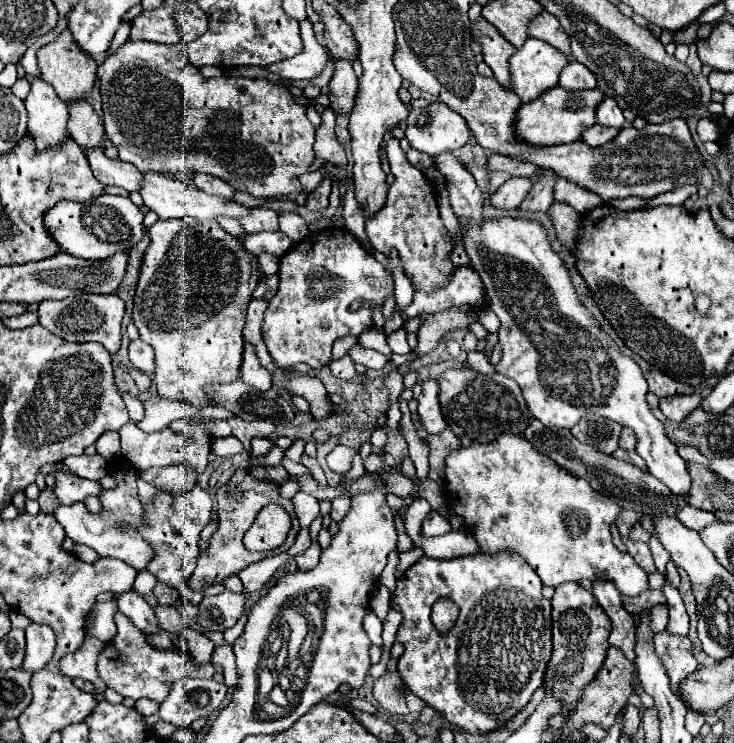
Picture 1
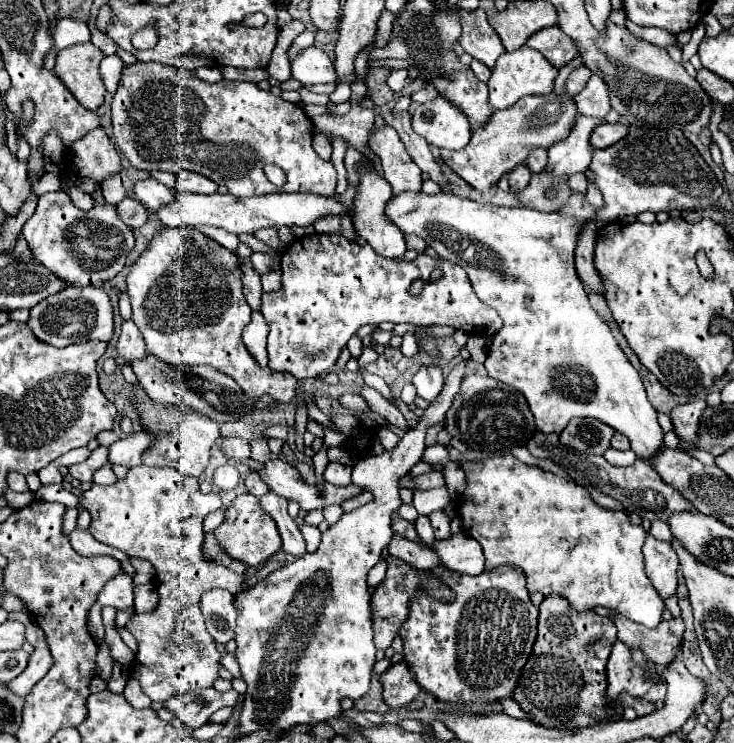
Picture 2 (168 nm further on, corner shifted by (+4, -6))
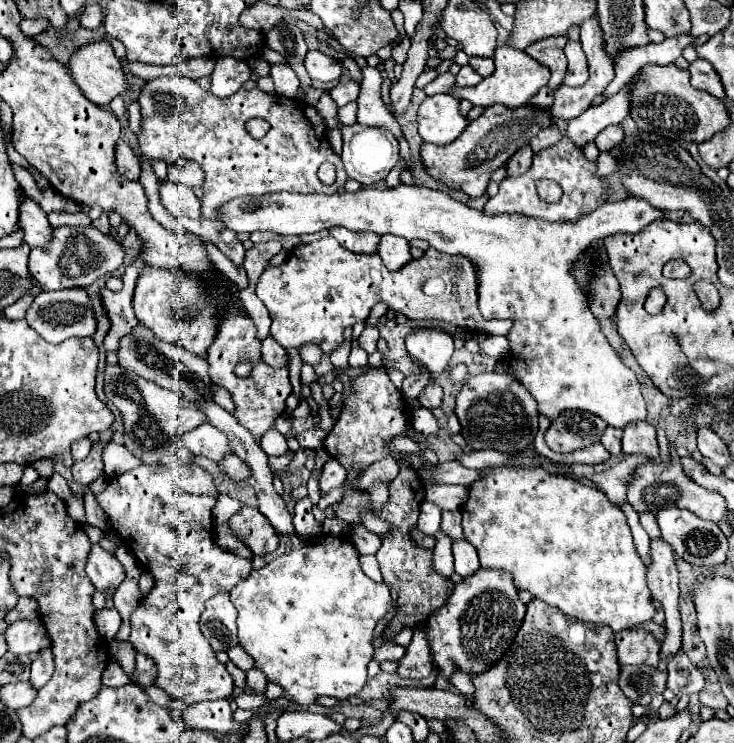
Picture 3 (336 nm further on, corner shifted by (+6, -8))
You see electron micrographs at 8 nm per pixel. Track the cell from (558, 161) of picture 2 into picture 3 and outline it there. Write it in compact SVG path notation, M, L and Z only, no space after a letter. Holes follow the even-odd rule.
M629 81L617 95L609 97L597 107L589 107L581 117L569 121L567 137L571 137L575 145L583 147L583 143L593 141L595 135L605 127L621 123L629 115L631 89L633 89L633 81Z

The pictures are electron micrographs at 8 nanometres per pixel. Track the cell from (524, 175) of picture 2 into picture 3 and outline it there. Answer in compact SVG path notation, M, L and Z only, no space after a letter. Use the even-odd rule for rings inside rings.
M525 143L525 147L521 147L517 153L511 155L511 159L507 161L507 175L521 175L531 167L531 159L533 159L533 151L529 147L529 143Z

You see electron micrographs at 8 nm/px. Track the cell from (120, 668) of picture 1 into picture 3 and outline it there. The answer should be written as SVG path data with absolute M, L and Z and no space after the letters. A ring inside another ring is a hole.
M139 465L113 477L107 489L95 497L113 529L155 577L153 591L131 615L133 631L129 637L137 651L155 661L155 685L171 697L183 699L187 705L229 697L233 693L233 679L225 665L217 661L209 641L201 635L199 617L207 599L221 591L231 591L251 573L253 565L251 559L223 551L215 543L211 509L217 499L177 493L171 471L161 465Z

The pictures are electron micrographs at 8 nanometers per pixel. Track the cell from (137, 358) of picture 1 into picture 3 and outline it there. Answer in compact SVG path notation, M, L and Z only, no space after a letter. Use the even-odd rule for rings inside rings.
M137 257L135 263L125 269L125 275L123 275L125 285L121 291L111 291L107 287L99 289L101 303L111 321L109 333L103 339L103 347L107 351L117 351L119 339L123 335L129 335L129 331L133 331L137 325L137 317L133 315L133 291L135 291L135 283L137 283L137 277L141 275L141 271L143 271L143 263Z

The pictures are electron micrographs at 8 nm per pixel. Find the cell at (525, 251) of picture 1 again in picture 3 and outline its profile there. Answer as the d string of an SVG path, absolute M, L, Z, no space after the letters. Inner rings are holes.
M399 185L399 187L365 187L357 193L333 193L333 195L299 195L299 193L275 193L261 197L237 197L221 209L221 221L235 233L273 231L279 235L303 235L317 233L321 229L345 227L349 231L373 231L379 235L399 235L407 241L425 239L441 253L465 255L477 267L479 277L479 309L485 319L513 319L513 329L507 339L511 351L507 367L517 375L525 389L539 403L539 413L555 419L565 409L583 409L599 415L607 425L625 429L637 421L647 419L645 401L639 391L635 373L625 367L613 347L601 333L599 321L589 311L589 303L581 293L581 287L571 277L573 261L593 241L605 239L615 233L637 233L651 221L661 219L661 211L643 199L629 197L623 201L607 201L591 215L581 217L577 223L547 223L525 215L487 215L471 209L443 191L433 191L423 185Z

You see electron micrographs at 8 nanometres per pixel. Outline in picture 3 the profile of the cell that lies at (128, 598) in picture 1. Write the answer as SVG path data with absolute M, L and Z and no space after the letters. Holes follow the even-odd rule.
M99 543L91 545L91 553L87 559L85 571L91 579L91 583L101 591L107 591L109 587L117 589L121 585L121 581L125 579L123 565L117 561L117 557L113 553L107 553Z

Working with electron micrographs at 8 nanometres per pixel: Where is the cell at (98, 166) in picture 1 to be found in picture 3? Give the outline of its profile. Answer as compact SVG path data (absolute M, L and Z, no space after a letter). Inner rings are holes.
M163 181L161 187L159 187L159 193L161 193L163 205L167 207L167 211L173 217L185 215L185 217L191 217L191 219L201 219L201 211L199 211L201 201L197 199L197 195L189 187Z

